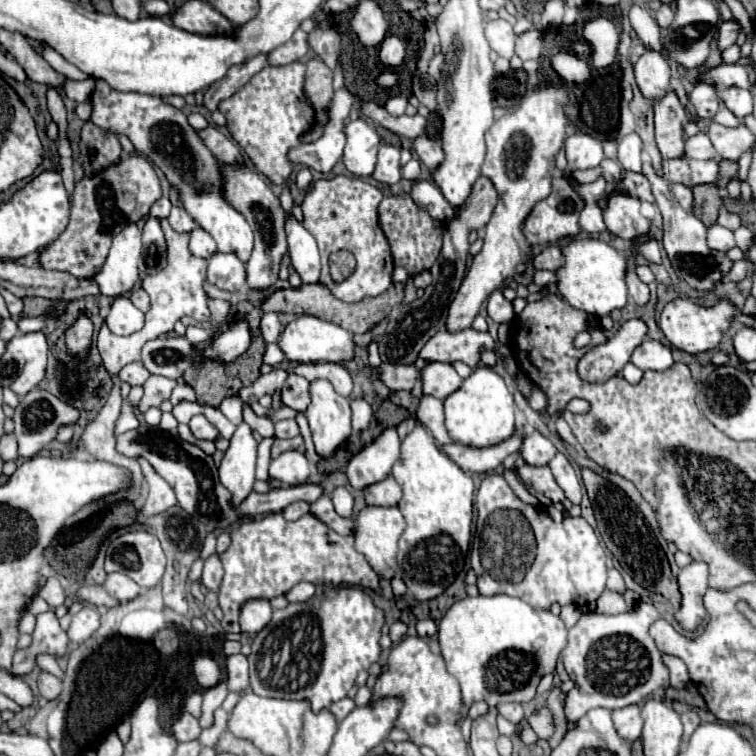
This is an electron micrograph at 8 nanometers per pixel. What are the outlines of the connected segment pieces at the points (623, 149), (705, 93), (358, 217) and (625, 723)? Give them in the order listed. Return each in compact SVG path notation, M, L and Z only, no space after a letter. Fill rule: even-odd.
M637 133L625 135L619 141L619 153L617 153L617 161L629 169L629 171L641 171L641 139Z
M697 83L695 89L689 93L689 101L695 109L695 113L703 119L713 119L713 115L717 113L717 93L711 85L707 83Z
M337 175L331 179L321 179L313 183L311 191L307 191L305 201L301 205L303 209L303 227L317 239L319 251L321 251L321 283L327 287L335 287L335 295L339 297L351 297L349 303L355 303L365 297L377 297L381 295L389 285L392 285L393 257L390 245L379 229L377 219L377 207L381 203L381 191L363 179ZM347 249L353 253L356 259L353 275L347 277L343 283L335 283L329 275L329 255L333 251ZM343 287L351 287L351 293L343 293Z
M629 705L629 707L613 711L613 723L615 723L615 729L619 731L619 735L623 735L623 739L633 743L635 739L641 737L641 729L643 729L641 707Z

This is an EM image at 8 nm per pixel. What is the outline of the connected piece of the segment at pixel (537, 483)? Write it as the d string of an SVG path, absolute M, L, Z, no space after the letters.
M521 465L519 469L519 477L525 485L533 487L535 491L539 491L541 495L545 495L551 501L563 501L565 493L563 489L557 485L557 481L553 479L551 469L545 467L533 467L533 465Z

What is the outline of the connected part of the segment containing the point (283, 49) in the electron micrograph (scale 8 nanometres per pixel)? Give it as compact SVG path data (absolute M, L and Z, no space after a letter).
M297 29L287 43L279 45L275 51L271 51L271 55L267 55L267 63L273 67L281 67L281 65L299 61L307 53L307 49L309 49L307 33Z

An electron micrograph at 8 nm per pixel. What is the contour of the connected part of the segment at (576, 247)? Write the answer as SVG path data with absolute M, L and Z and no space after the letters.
M583 239L583 241L571 241L561 249L561 253L565 261L555 271L557 289L571 307L581 309L595 317L603 317L609 315L613 309L625 307L627 285L623 283L623 275L627 269L627 261L615 247L597 239Z

